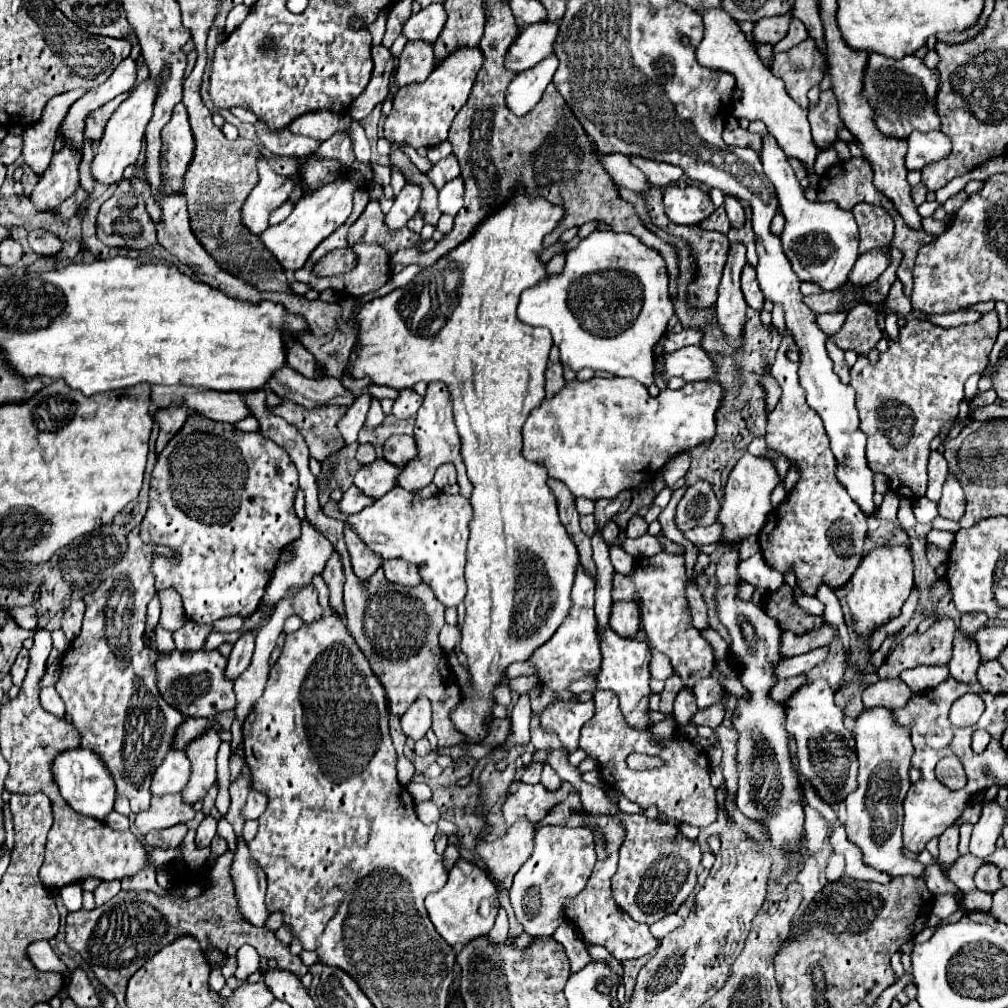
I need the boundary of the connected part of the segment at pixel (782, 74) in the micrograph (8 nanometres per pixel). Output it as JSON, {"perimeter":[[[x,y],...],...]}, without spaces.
{"perimeter":[[[813,38],[803,40],[787,52],[775,54],[773,74],[785,82],[787,94],[801,106],[807,108],[807,92],[821,82],[825,72],[825,54],[817,48]]]}

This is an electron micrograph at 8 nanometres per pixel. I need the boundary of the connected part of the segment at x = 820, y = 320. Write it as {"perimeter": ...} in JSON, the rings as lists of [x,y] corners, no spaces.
{"perimeter":[[[835,312],[835,314],[819,314],[817,316],[817,324],[821,326],[821,330],[827,334],[827,336],[831,336],[831,334],[835,334],[835,332],[839,332],[839,328],[843,326],[843,322],[845,322],[845,312]]]}

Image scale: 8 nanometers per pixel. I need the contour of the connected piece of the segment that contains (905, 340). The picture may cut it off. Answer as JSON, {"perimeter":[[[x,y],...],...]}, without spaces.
{"perimeter":[[[995,310],[983,314],[977,324],[967,324],[959,328],[941,328],[923,318],[909,318],[907,324],[899,330],[899,342],[889,340],[889,350],[881,354],[877,366],[871,366],[865,356],[857,358],[849,374],[849,386],[853,386],[853,390],[857,392],[861,430],[867,434],[867,460],[873,470],[883,470],[893,494],[909,500],[925,496],[927,460],[931,452],[929,444],[941,432],[941,426],[945,422],[951,422],[959,414],[959,404],[963,400],[963,384],[971,374],[981,372],[987,366],[987,356],[997,340],[997,334],[999,318]]]}

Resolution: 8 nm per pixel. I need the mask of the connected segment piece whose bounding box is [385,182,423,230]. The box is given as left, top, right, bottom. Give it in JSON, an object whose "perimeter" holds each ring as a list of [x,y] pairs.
{"perimeter":[[[405,182],[403,190],[395,196],[395,204],[389,210],[389,214],[385,216],[385,222],[391,230],[403,228],[407,224],[407,220],[419,210],[419,202],[421,202],[421,186],[413,184],[413,182]]]}

